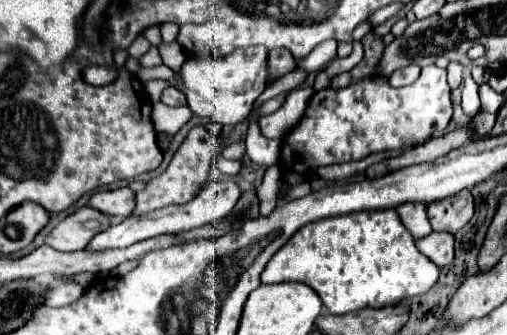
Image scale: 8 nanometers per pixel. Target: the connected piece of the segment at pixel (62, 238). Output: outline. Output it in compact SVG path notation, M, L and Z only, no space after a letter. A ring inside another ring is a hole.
M82 207L64 221L60 221L46 237L46 245L58 251L82 251L90 239L112 225L112 217L92 207Z

